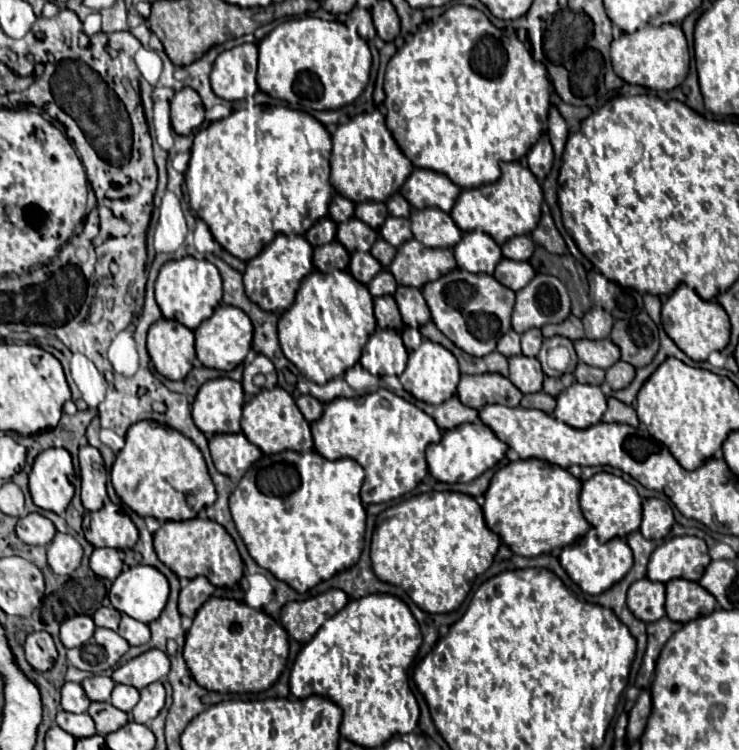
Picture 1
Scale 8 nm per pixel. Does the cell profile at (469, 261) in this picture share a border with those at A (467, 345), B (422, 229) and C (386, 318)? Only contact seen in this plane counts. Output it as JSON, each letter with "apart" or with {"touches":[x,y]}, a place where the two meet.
{"A":{"touches":[474,273]},"B":{"touches":[459,241]},"C":"apart"}

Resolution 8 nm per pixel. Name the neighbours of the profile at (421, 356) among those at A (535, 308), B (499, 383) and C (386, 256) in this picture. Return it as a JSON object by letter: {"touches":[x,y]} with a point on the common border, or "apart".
{"A":"apart","B":{"touches":[457,385]},"C":"apart"}

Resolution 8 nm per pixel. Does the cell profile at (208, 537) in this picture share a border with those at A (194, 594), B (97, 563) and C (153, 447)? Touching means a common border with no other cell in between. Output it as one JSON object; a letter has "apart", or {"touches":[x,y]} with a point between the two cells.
{"A":{"touches":[204,577]},"B":"apart","C":{"touches":[178,521]}}

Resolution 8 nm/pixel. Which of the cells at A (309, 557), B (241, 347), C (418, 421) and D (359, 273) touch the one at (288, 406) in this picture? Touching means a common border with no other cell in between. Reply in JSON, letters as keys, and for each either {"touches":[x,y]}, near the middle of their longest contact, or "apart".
{"A":{"touches":[290,450]},"B":"apart","C":{"touches":[312,438]},"D":"apart"}

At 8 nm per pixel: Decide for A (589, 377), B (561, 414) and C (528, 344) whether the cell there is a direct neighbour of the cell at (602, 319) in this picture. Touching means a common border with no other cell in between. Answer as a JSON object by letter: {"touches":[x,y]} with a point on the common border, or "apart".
{"A":"apart","B":"apart","C":"apart"}

